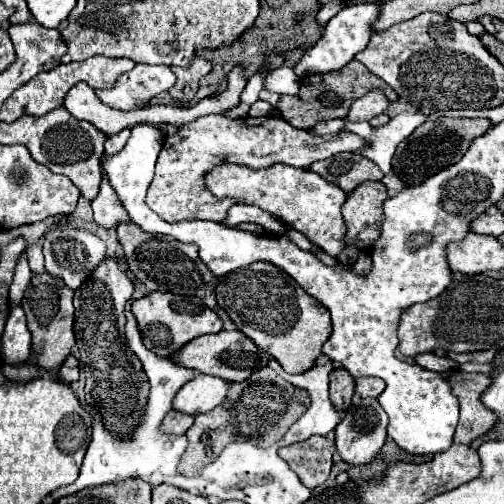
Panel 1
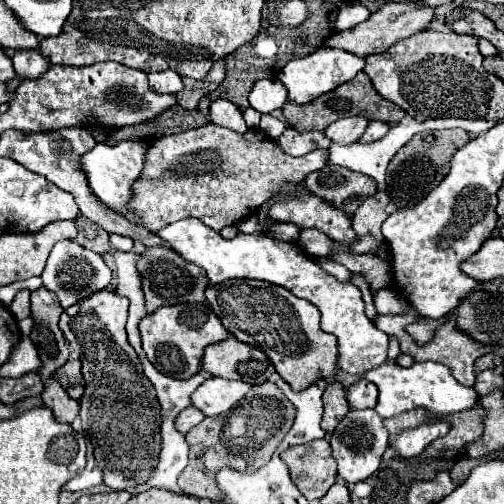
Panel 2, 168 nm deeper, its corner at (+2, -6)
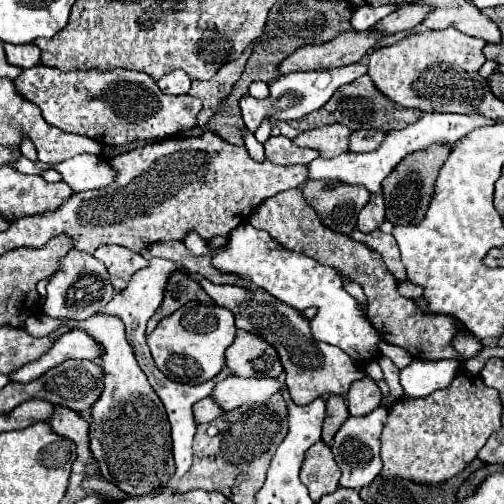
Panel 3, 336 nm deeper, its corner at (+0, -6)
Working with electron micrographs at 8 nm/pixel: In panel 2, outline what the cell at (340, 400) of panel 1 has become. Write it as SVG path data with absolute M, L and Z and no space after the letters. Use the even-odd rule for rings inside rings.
M332 382L324 390L324 418L322 428L324 432L332 434L338 422L348 414L350 406L346 400L346 388L340 382Z

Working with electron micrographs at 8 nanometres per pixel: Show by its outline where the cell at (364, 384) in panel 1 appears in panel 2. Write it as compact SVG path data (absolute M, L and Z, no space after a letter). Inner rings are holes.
M360 378L358 382L354 382L348 388L348 404L352 408L364 410L364 408L374 408L376 400L378 400L378 388L372 382L366 382L364 378Z

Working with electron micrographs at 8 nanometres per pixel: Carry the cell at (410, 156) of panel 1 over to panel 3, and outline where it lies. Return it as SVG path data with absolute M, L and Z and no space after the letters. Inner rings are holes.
M432 144L430 148L422 150L422 152L414 152L410 156L406 156L400 166L396 166L392 170L392 174L388 178L384 178L382 182L382 192L386 198L386 220L392 226L410 226L410 224L418 224L430 204L430 198L434 194L434 182L438 178L438 172L442 168L442 162L448 158L450 148L442 146L442 144Z

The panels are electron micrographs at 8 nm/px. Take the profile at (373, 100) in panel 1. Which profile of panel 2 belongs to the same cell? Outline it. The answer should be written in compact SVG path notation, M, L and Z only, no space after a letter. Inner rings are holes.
M350 116L350 118L340 118L336 122L332 122L328 128L326 128L326 136L332 140L332 142L338 142L338 144L352 144L356 142L366 126L370 124L368 118L362 118L362 116Z

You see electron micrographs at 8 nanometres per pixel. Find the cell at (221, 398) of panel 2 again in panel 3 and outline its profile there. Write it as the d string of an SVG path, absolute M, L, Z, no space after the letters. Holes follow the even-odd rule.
M228 376L222 380L212 396L224 410L234 410L244 404L264 404L272 394L280 392L282 384L276 378L240 378Z

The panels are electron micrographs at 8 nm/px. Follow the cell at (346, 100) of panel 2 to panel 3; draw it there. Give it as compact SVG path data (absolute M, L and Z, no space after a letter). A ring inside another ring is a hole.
M364 74L358 80L350 82L348 86L340 86L340 90L336 90L336 94L332 96L332 102L328 102L328 106L316 110L316 114L308 114L296 122L290 122L290 126L298 128L300 132L320 128L320 126L328 126L328 124L344 124L350 130L374 128L374 130L382 130L382 132L392 132L392 130L400 130L400 128L414 124L420 116L422 116L420 110L400 106L400 104L392 102L388 96L380 94L380 90L376 90L376 86L368 78L368 74Z

